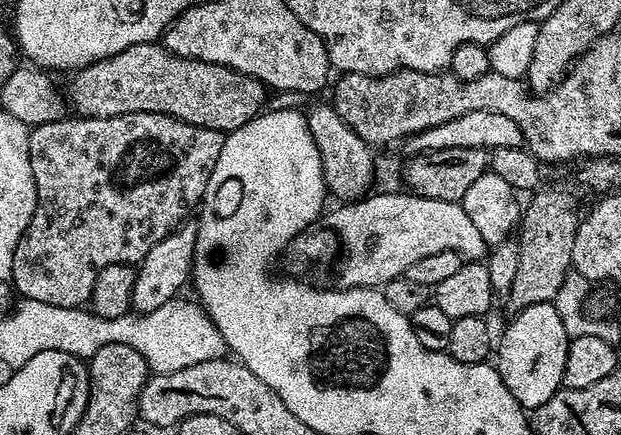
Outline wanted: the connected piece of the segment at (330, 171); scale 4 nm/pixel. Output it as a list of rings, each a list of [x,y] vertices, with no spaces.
[[[331,104],[316,105],[309,112],[306,113],[307,125],[309,133],[313,137],[313,141],[320,151],[322,161],[323,177],[326,181],[327,190],[334,196],[338,197],[338,201],[342,203],[349,203],[354,200],[359,200],[368,192],[368,185],[372,181],[374,175],[374,159],[371,155],[373,153],[371,148],[366,144],[366,141],[360,139],[358,135],[342,119],[339,113],[333,108]]]

